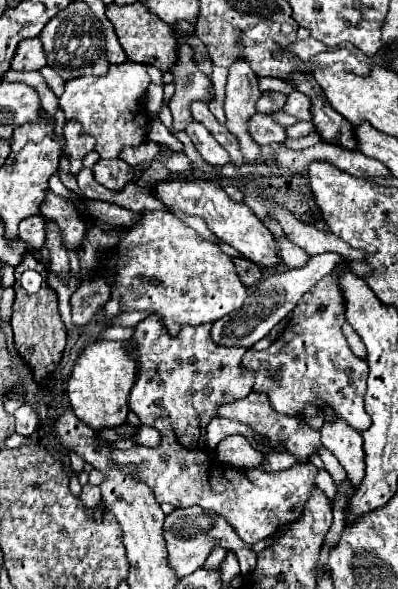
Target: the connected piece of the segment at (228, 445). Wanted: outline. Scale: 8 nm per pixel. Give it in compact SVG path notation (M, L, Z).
M229 435L217 445L217 459L225 465L231 467L243 467L243 469L253 469L259 467L265 459L263 453L255 451L247 437L243 435Z

